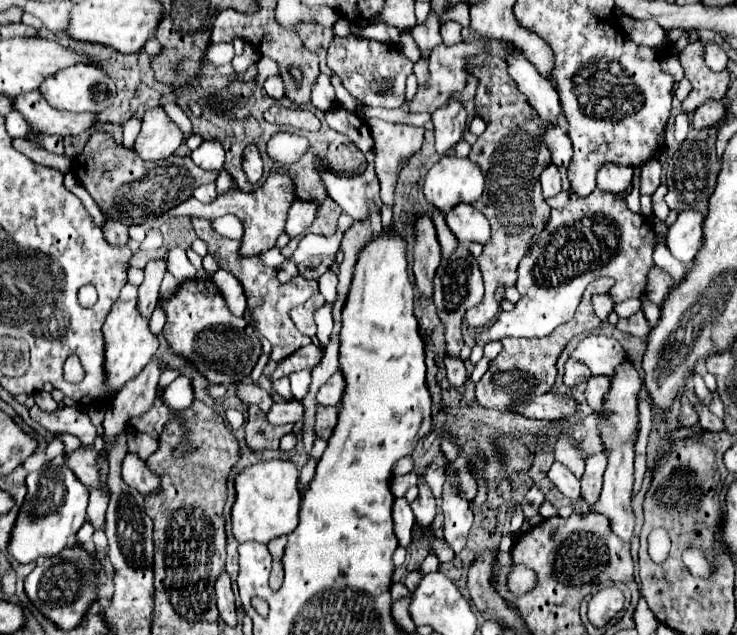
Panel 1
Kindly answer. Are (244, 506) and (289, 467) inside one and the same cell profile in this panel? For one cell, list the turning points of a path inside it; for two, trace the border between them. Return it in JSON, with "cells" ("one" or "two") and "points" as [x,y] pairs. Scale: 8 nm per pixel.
{"cells":"one","points":[[270,507]]}

